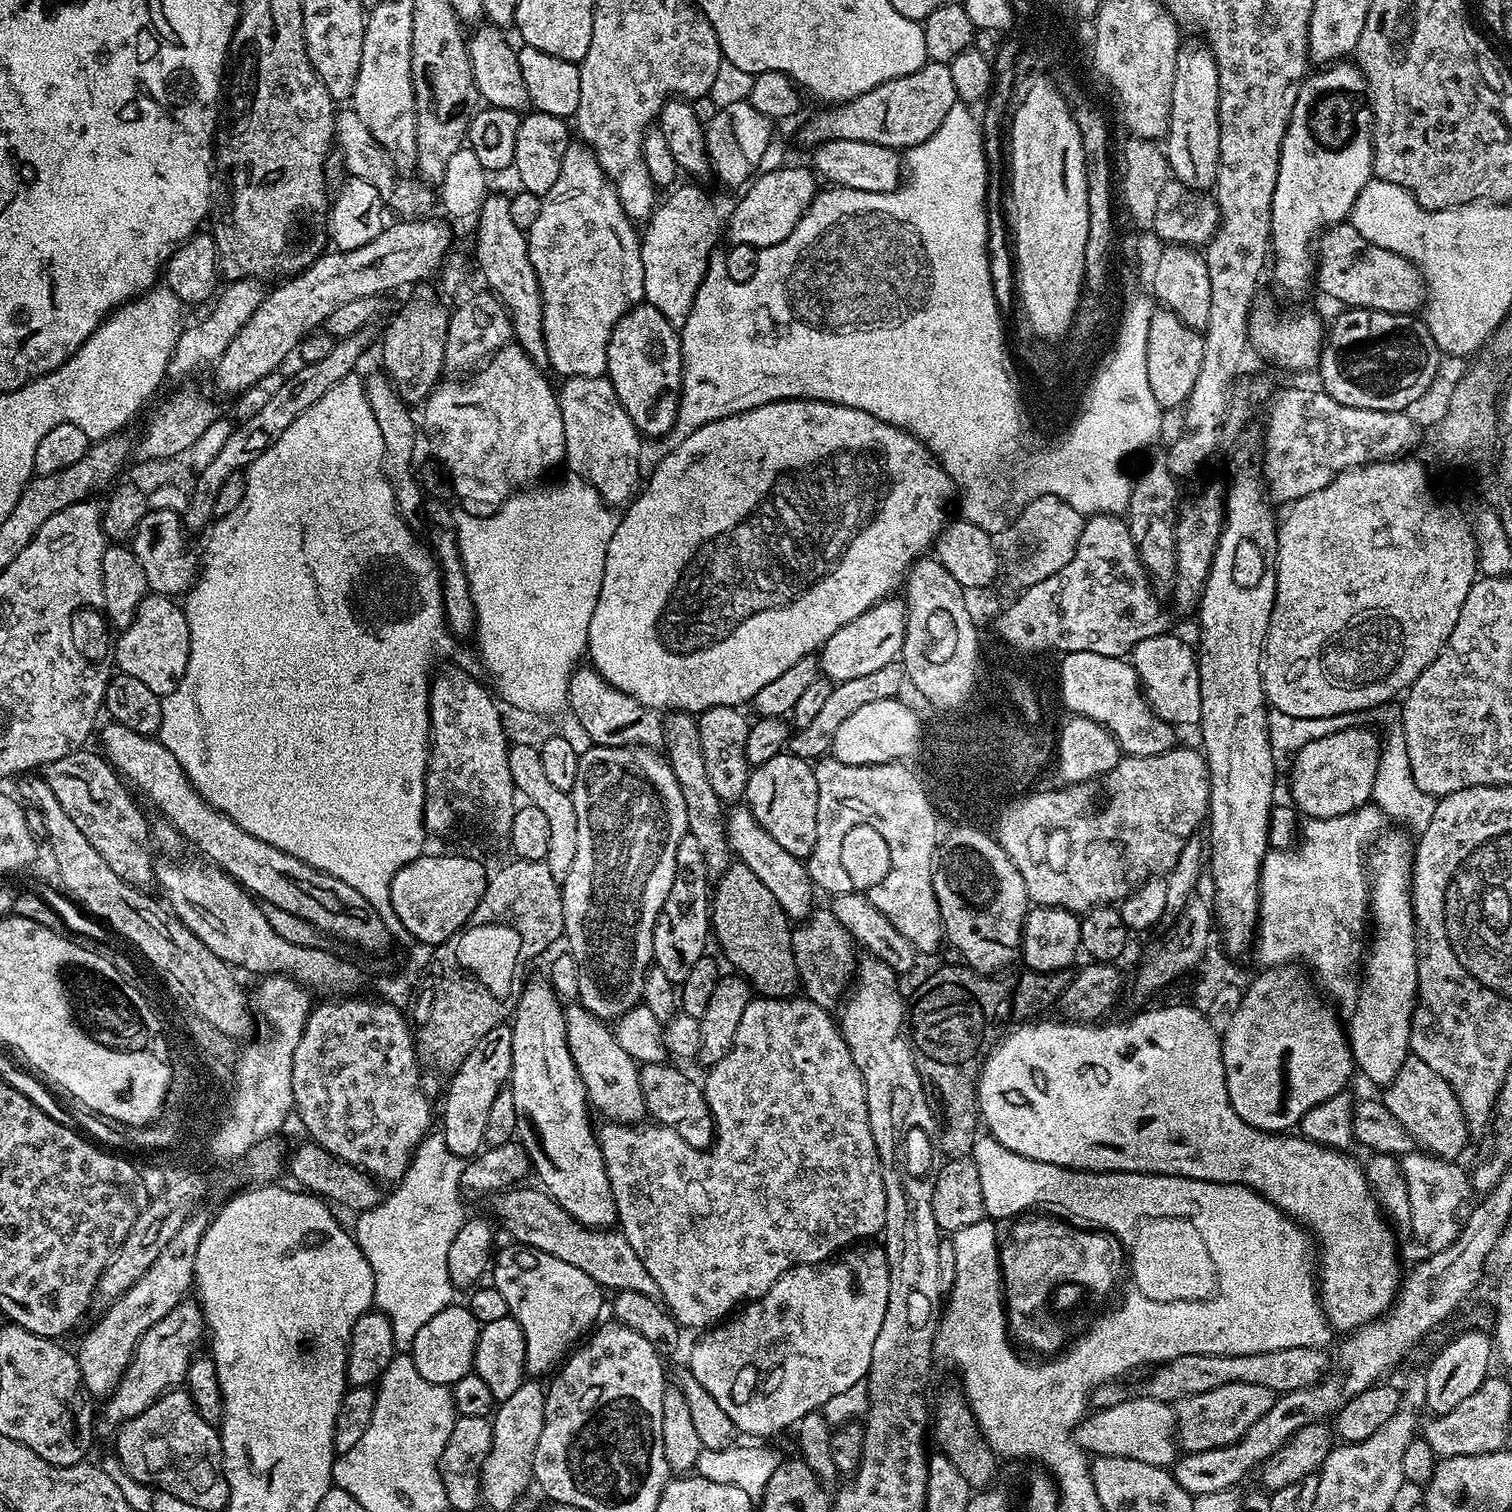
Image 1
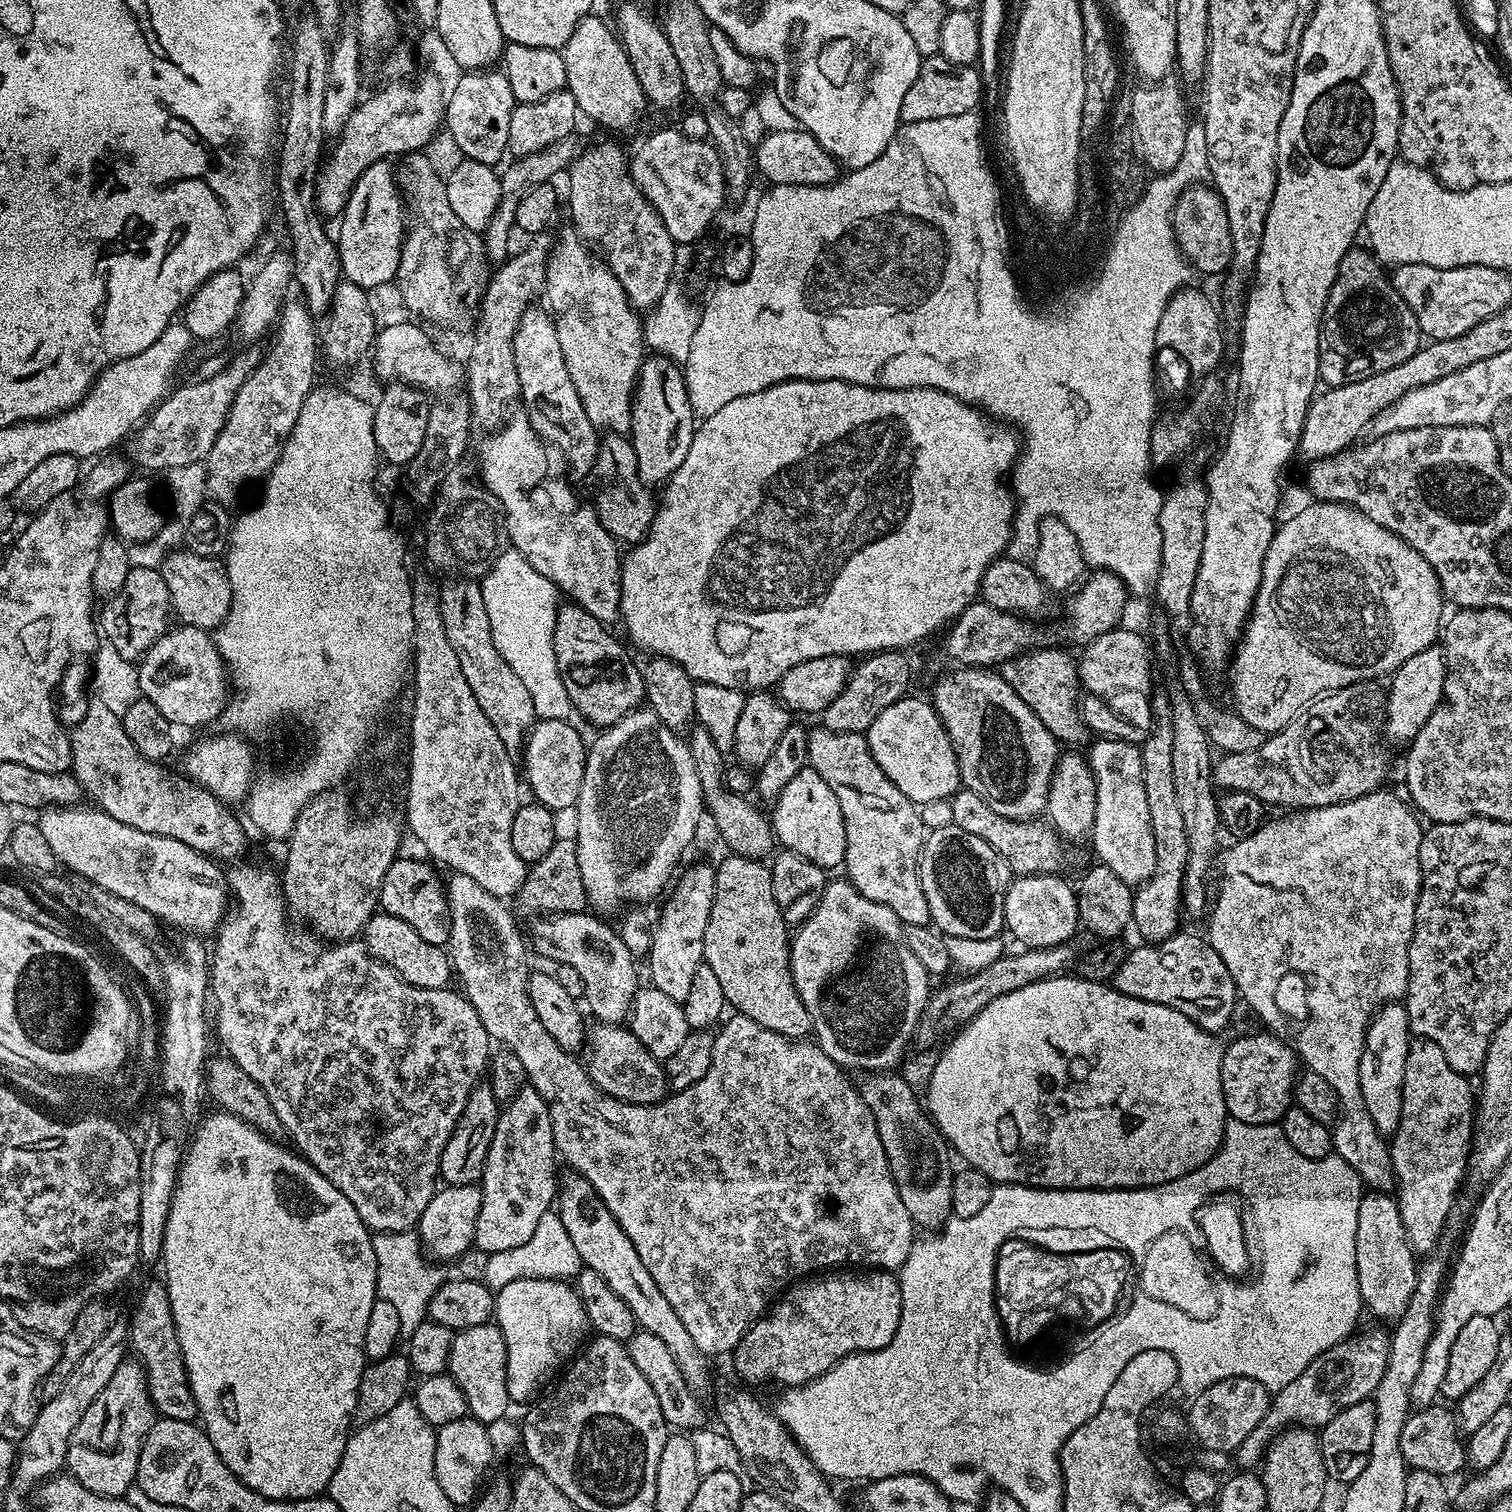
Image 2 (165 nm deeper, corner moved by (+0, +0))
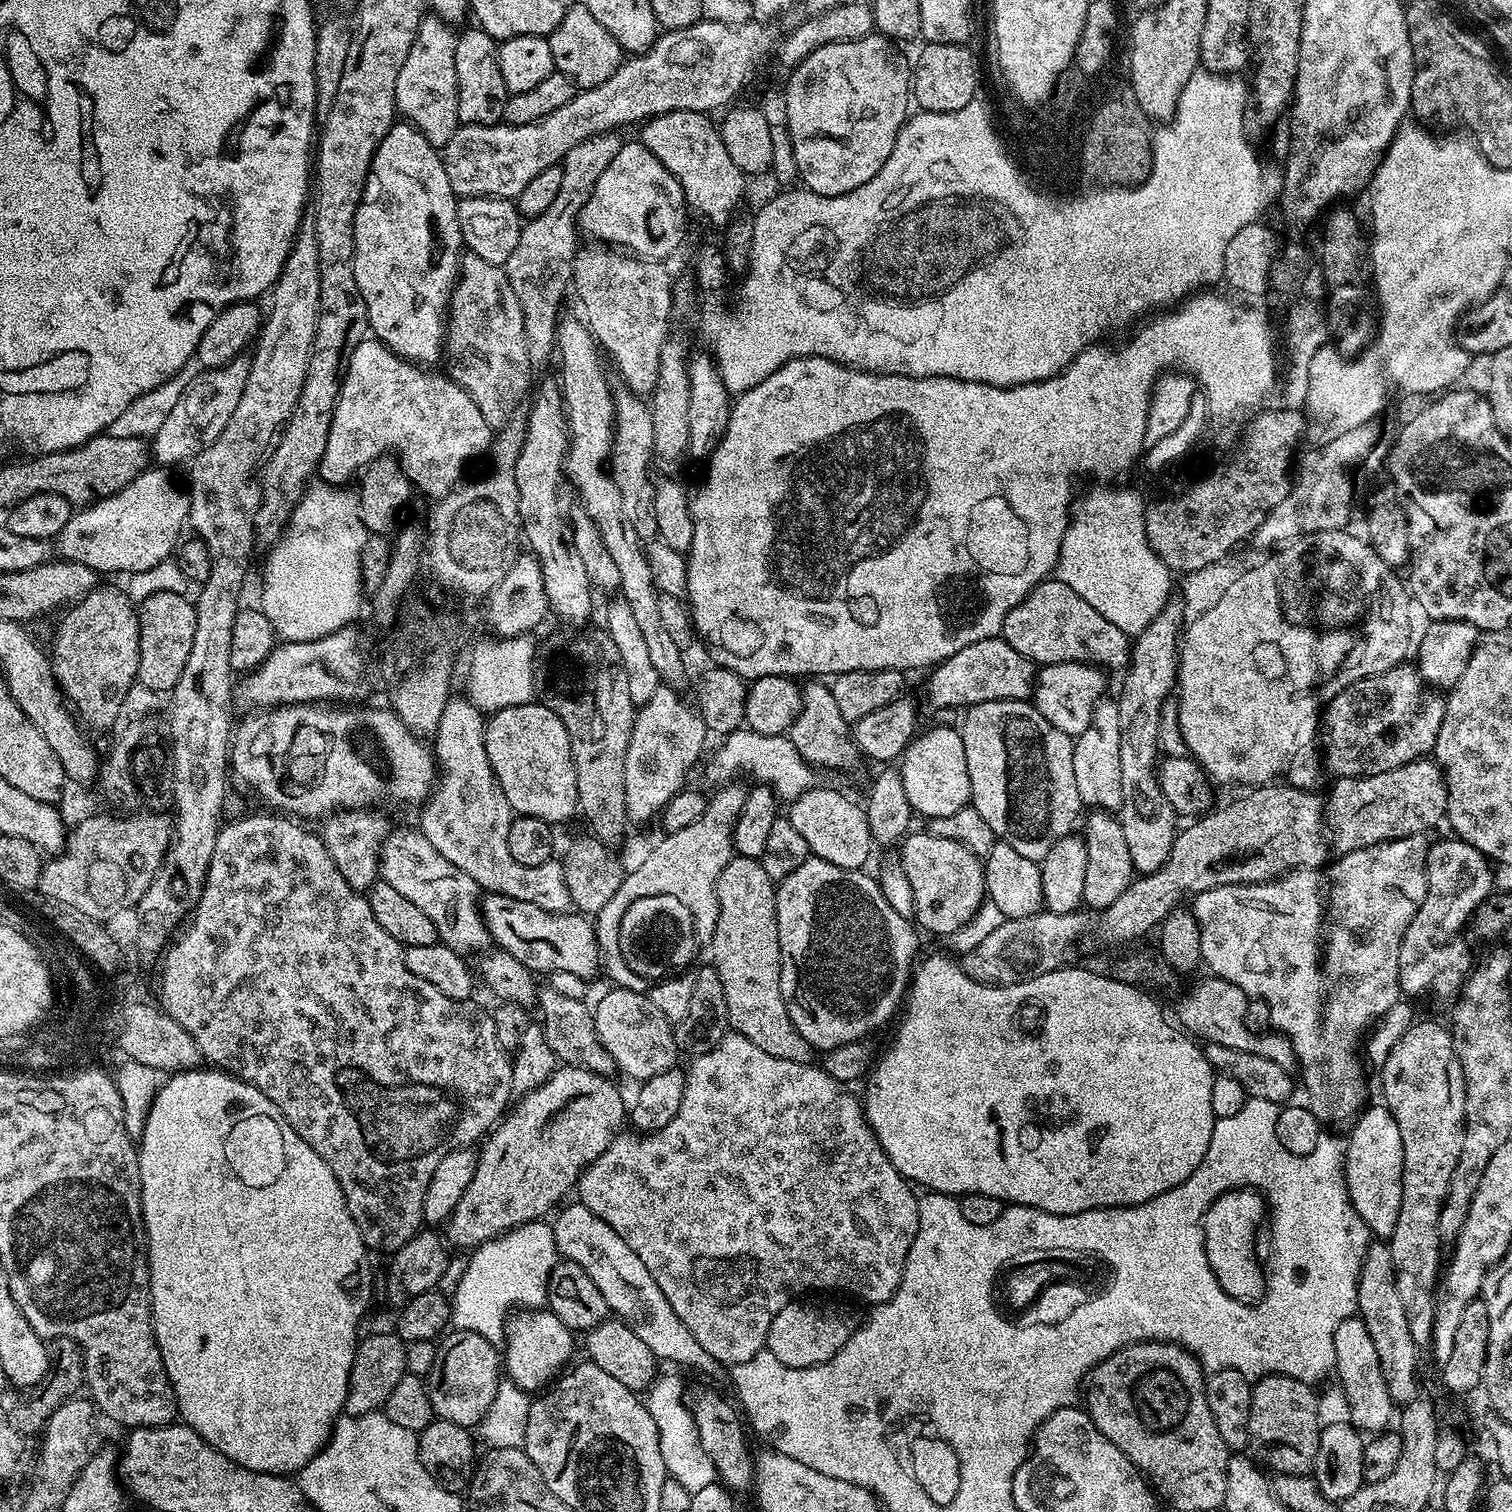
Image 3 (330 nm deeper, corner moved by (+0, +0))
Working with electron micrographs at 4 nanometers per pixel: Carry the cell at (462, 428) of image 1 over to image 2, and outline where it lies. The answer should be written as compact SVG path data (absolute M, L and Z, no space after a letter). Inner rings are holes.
M519 414L509 415L506 423L503 426L497 427L491 433L489 440L484 440L480 444L480 473L478 479L485 488L490 490L490 494L494 494L498 498L502 509L502 524L506 529L506 536L512 539L511 547L522 554L522 558L526 558L526 562L530 562L530 566L536 572L537 577L541 581L547 582L549 580L561 593L565 592L567 599L573 604L581 604L590 614L594 614L594 618L598 618L604 625L612 626L612 623L617 623L620 620L620 566L622 563L622 548L616 539L606 530L606 526L602 526L602 522L596 517L595 507L591 503L580 504L578 497L572 493L572 488L564 480L559 480L558 477L552 476L552 464L548 461L548 452L550 453L549 445L541 440L540 436L532 428L531 421L528 420L527 415Z

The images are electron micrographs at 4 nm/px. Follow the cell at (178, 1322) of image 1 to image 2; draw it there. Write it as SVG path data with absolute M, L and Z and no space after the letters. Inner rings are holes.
M125 1359L111 1375L110 1382L107 1382L102 1392L94 1398L94 1402L87 1407L81 1421L74 1428L68 1440L67 1471L75 1480L82 1482L86 1490L94 1490L94 1494L127 1497L129 1488L136 1483L140 1448L157 1419L158 1413L148 1393L148 1380L144 1376L144 1368L135 1359Z

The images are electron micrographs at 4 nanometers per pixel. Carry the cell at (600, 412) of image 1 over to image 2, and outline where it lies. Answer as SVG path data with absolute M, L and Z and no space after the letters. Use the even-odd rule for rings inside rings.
M608 434L599 441L596 449L596 460L592 463L590 481L592 492L596 495L594 507L596 517L606 526L606 530L616 539L631 546L640 543L652 527L652 519L656 517L654 496L650 493L649 485L638 478L638 466L634 458L631 439L620 434Z

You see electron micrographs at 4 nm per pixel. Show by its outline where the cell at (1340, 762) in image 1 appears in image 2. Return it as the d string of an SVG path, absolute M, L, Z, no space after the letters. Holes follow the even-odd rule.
M1433 646L1414 654L1414 658L1406 658L1406 662L1402 662L1402 666L1392 673L1390 677L1392 685L1387 685L1386 688L1388 721L1382 724L1383 735L1396 744L1403 745L1405 742L1412 741L1418 734L1418 730L1426 726L1430 714L1434 714L1434 710L1439 706L1444 696L1445 678L1446 662L1443 647Z

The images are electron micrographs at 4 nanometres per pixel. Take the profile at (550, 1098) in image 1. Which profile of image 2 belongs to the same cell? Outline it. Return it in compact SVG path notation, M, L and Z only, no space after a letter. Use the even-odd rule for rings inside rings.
M572 1170L569 1176L559 1181L554 1201L555 1211L562 1218L562 1226L566 1226L566 1234L570 1234L570 1242L578 1250L578 1258L583 1267L594 1270L630 1306L630 1314L634 1314L637 1325L650 1334L658 1334L666 1346L670 1346L670 1354L674 1354L674 1362L678 1362L678 1370L682 1370L682 1378L697 1394L704 1394L708 1388L709 1359L704 1352L694 1346L694 1338L682 1326L682 1318L674 1314L674 1306L662 1298L662 1290L658 1290L658 1282L650 1278L650 1270L642 1266L642 1258L638 1258L638 1250L634 1250L634 1242L626 1238L626 1230L618 1226L618 1220L600 1198L593 1187L582 1178L580 1173Z

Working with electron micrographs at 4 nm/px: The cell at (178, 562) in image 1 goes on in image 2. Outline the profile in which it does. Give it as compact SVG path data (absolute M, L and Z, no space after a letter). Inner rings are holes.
M187 550L168 553L162 565L166 590L170 590L170 602L175 619L180 624L195 628L215 630L232 604L232 591L228 569L219 559L203 557Z

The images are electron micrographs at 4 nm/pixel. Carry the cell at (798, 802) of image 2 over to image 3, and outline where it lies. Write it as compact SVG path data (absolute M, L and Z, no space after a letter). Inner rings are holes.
M817 786L808 788L797 800L791 801L786 818L802 834L809 853L834 866L860 870L872 856L874 841L868 825L868 814L848 796L843 796L836 788Z

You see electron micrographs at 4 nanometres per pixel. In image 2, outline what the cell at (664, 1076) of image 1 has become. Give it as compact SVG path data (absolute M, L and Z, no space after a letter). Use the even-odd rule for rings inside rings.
M593 1023L586 1032L586 1067L588 1077L594 1081L606 1095L631 1104L656 1104L669 1095L668 1079L664 1073L664 1065L655 1060L638 1042L631 1027L619 1024Z

